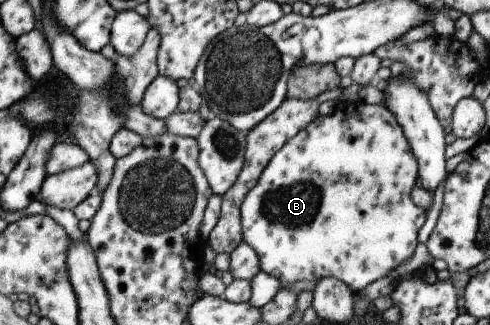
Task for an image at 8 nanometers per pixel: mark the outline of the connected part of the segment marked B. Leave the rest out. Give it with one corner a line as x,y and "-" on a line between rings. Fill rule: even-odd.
361,100
353,103
339,104
329,115
317,115
305,128
302,128
294,137
288,138
271,160
261,171
257,182
244,196
239,204
240,222
242,226
242,240
254,248
259,261
260,270
274,276
281,285
293,284
298,280
316,282
320,278
333,277
349,287
352,293
363,290
367,284
383,278
398,264
407,260
413,254
419,239
417,230
425,220
425,211
411,201
409,192
417,184
418,166
409,143
403,136
401,127
394,119
393,114
383,105
368,105

